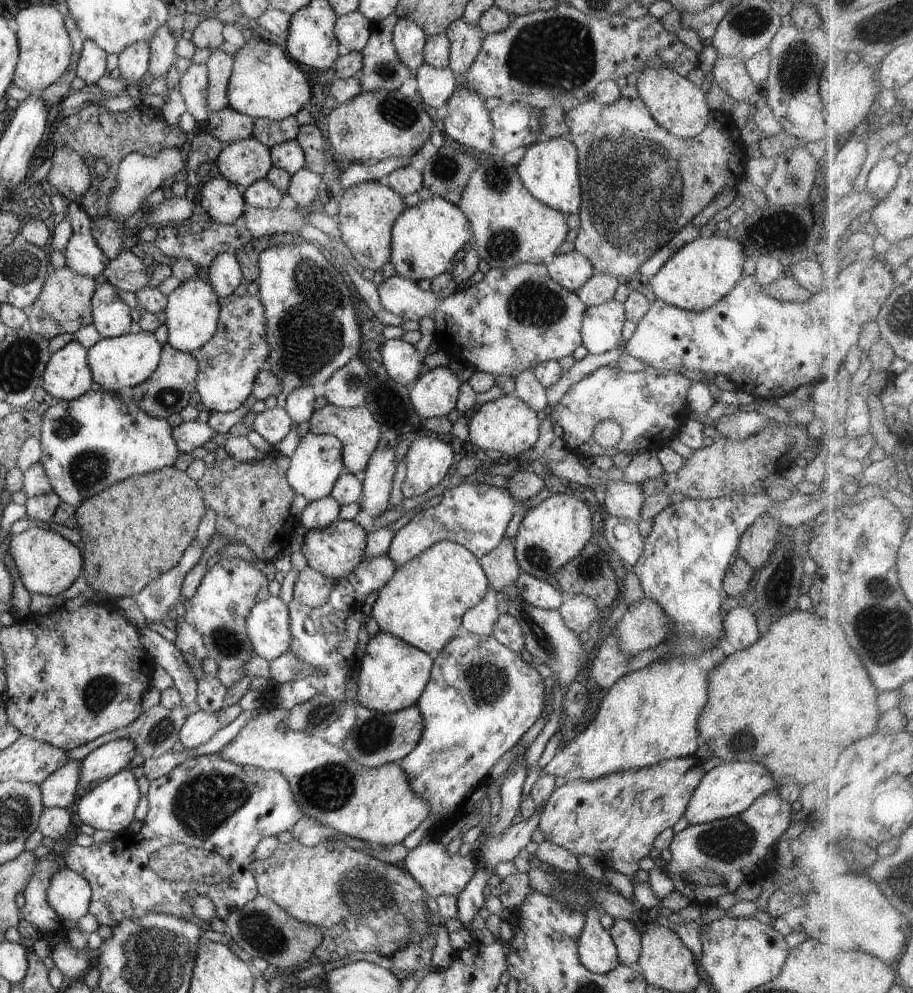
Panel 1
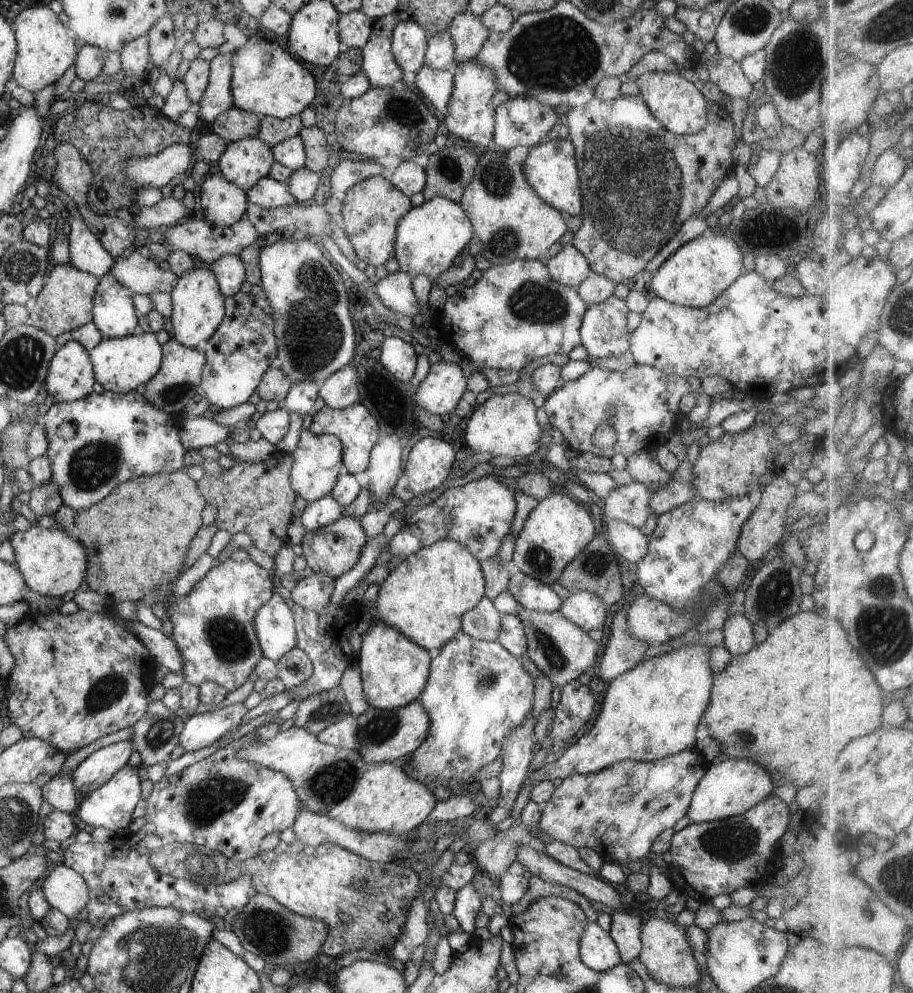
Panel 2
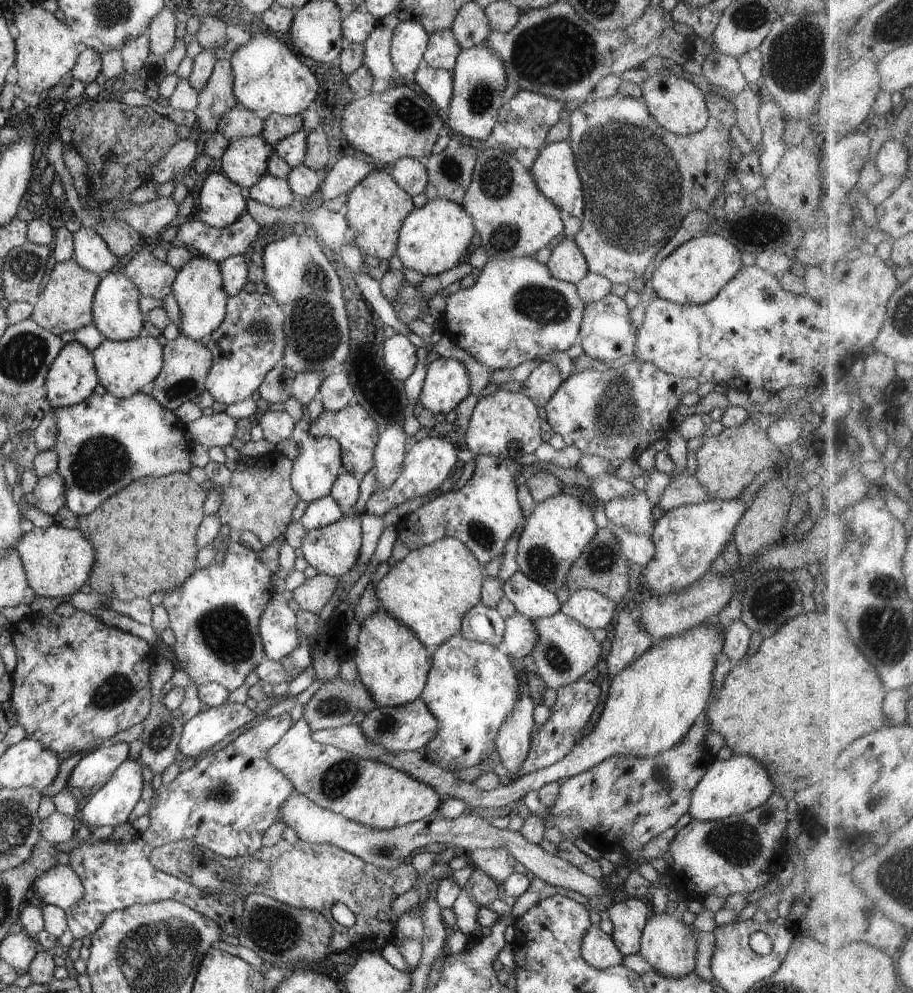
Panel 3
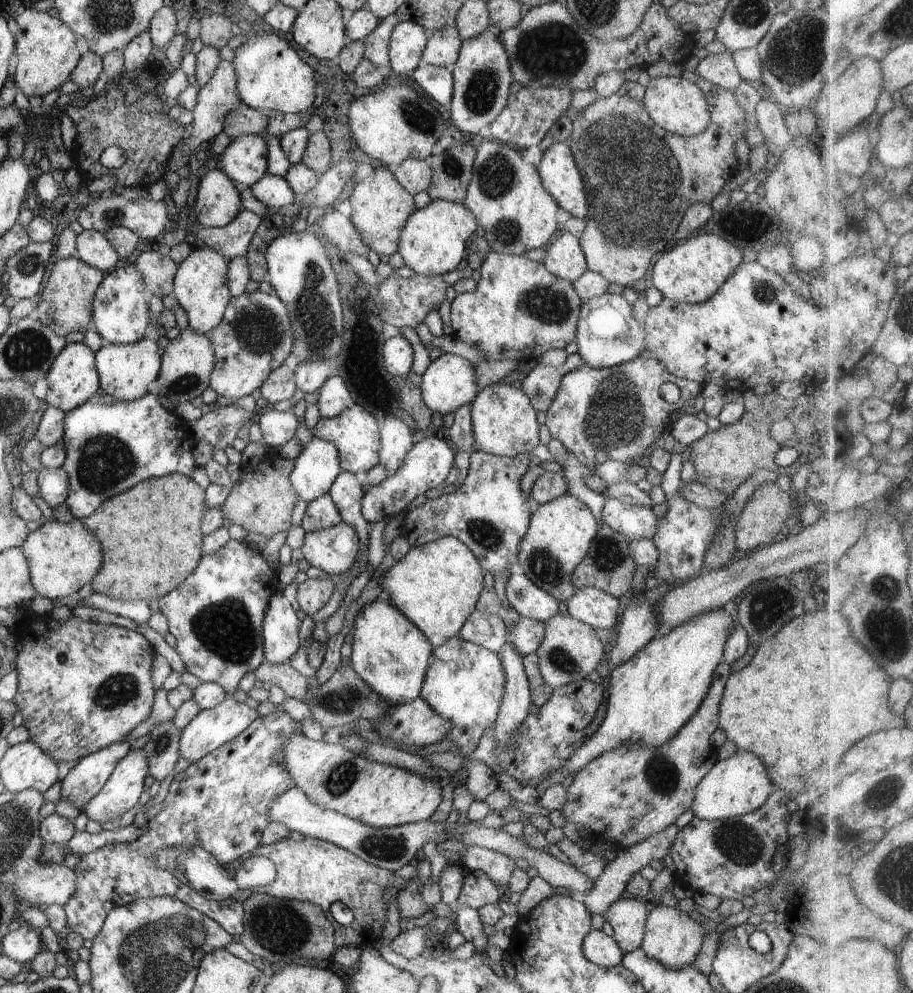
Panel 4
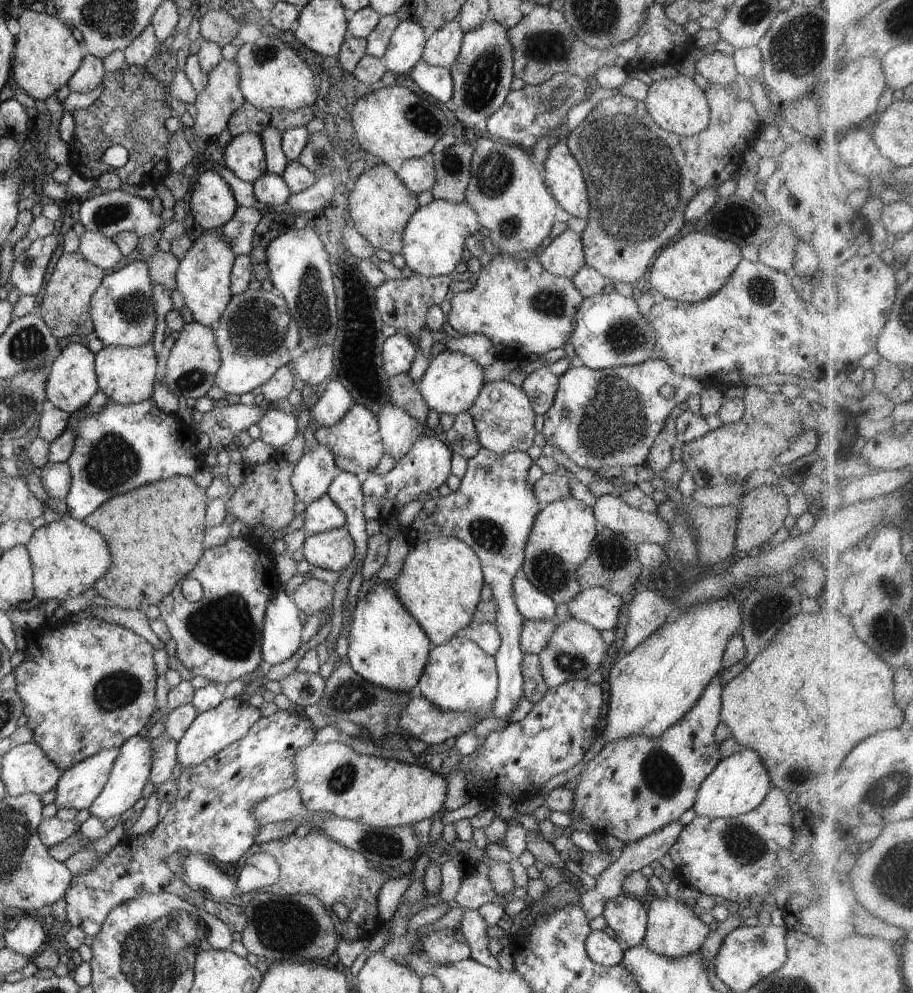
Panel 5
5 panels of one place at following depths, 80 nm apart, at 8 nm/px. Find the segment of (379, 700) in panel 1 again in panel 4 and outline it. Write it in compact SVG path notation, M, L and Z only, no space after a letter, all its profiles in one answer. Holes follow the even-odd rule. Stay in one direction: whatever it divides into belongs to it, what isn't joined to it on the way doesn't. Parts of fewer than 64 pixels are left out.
M386 596L365 604L355 616L351 645L351 667L380 698L385 698L390 704L403 704L419 696L433 646Z

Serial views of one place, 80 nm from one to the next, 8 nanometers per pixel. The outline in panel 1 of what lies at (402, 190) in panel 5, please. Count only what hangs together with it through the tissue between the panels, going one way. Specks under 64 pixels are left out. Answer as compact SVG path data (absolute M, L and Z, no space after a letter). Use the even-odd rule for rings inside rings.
M366 181L351 186L339 195L338 226L344 244L364 269L380 270L391 257L392 227L408 208L403 196L380 181Z

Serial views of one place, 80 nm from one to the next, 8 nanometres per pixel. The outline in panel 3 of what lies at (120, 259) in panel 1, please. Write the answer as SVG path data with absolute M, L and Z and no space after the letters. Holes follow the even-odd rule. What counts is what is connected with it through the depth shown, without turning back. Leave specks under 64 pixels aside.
M144 249L122 268L122 272L136 284L141 296L159 300L171 294L171 287L177 276L170 264L158 260L153 252Z

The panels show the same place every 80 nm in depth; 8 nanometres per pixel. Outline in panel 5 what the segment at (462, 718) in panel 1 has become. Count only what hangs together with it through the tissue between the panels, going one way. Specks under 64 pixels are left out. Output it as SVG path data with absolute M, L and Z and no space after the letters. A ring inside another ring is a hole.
M462 635L452 637L447 643L435 645L430 650L429 661L424 666L416 692L440 710L476 713L482 721L490 716L497 699L495 657L486 654L475 642Z

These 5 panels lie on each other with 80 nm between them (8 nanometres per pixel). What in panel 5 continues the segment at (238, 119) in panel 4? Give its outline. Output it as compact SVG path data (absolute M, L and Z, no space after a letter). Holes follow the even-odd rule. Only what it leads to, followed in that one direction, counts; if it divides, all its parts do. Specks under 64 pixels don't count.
M244 101L244 104L232 114L227 131L235 137L242 133L260 134L271 121L268 111L263 111L251 102Z

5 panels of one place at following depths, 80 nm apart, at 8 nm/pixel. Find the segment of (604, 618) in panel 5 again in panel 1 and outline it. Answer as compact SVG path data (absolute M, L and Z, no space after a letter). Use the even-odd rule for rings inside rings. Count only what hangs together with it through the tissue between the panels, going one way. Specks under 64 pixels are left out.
M584 594L568 596L568 600L563 602L558 612L568 629L579 635L587 632L598 616L602 618L602 610L598 609L592 598Z

